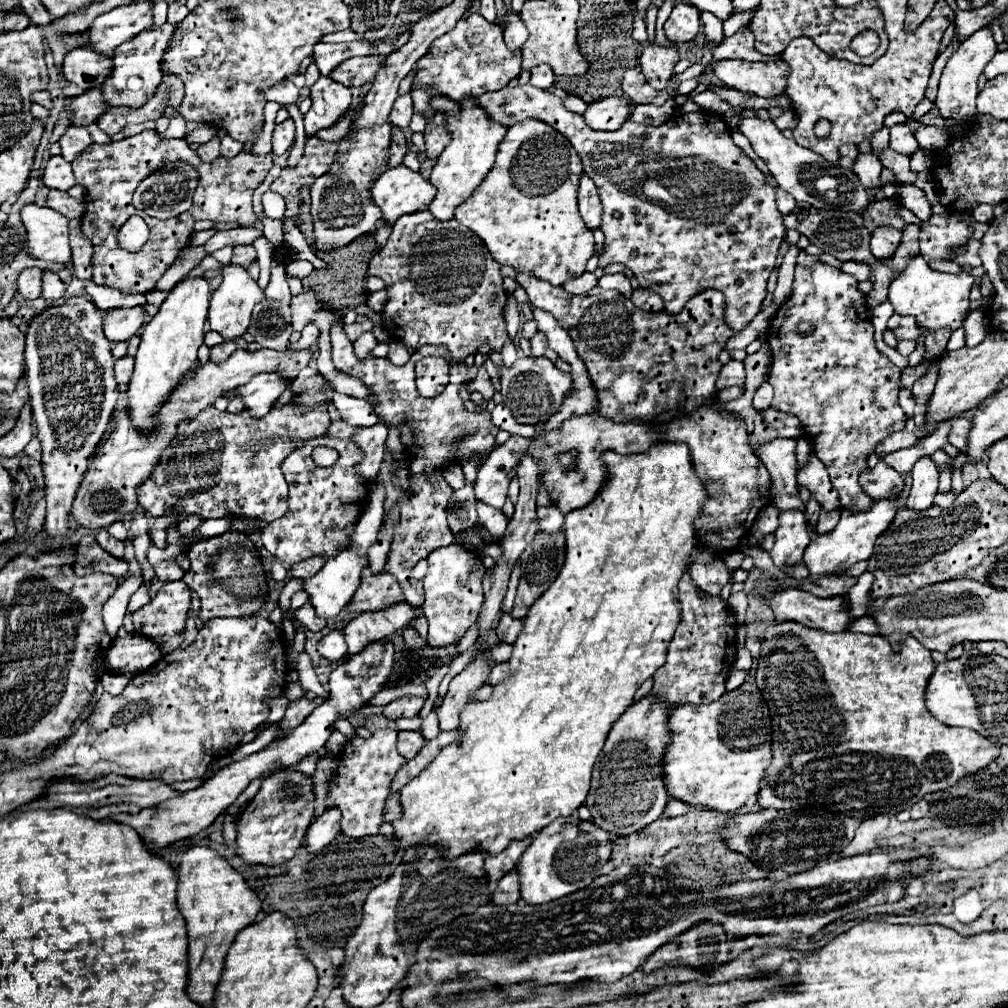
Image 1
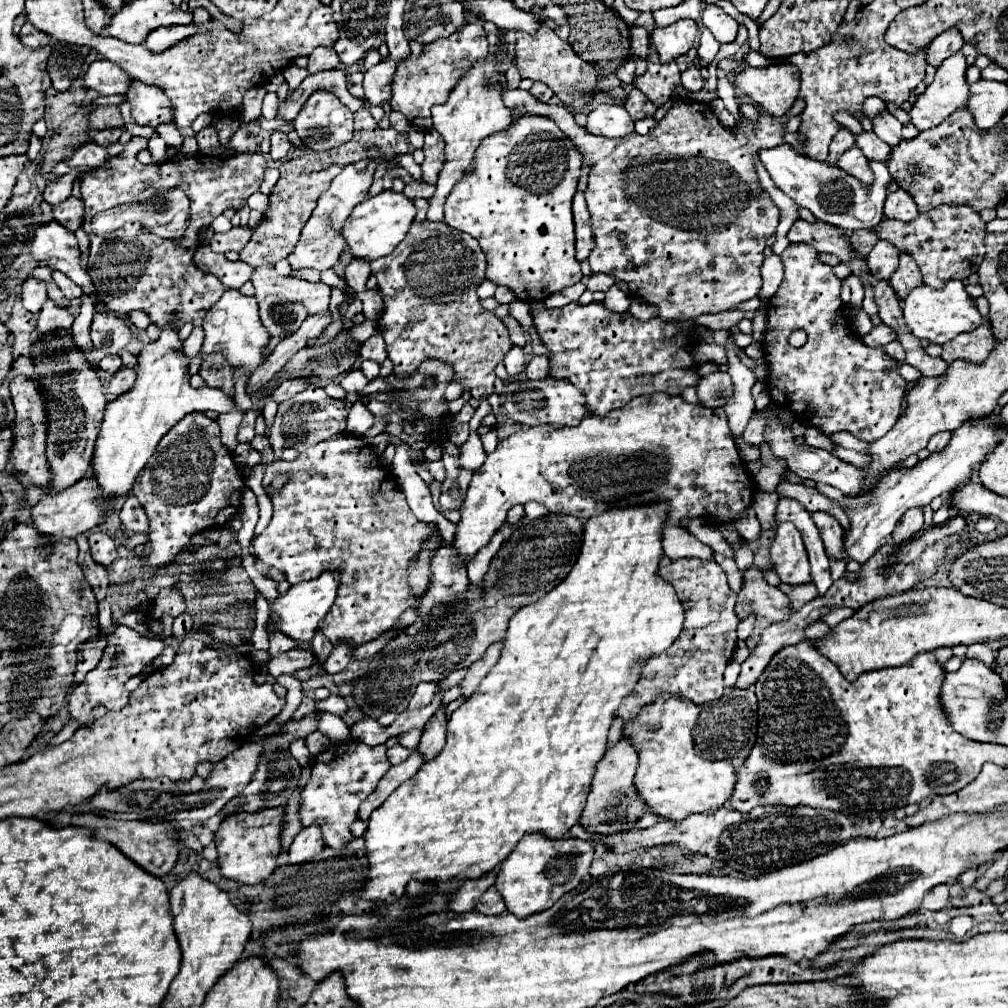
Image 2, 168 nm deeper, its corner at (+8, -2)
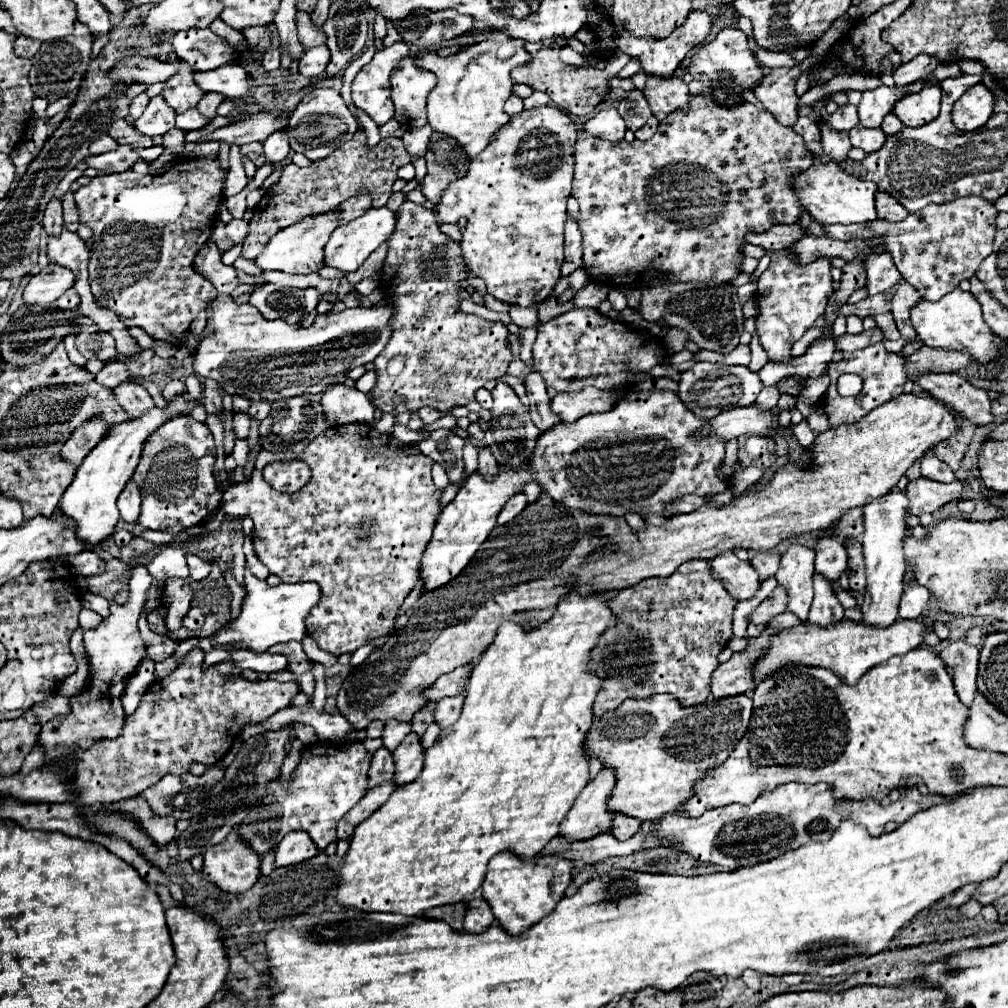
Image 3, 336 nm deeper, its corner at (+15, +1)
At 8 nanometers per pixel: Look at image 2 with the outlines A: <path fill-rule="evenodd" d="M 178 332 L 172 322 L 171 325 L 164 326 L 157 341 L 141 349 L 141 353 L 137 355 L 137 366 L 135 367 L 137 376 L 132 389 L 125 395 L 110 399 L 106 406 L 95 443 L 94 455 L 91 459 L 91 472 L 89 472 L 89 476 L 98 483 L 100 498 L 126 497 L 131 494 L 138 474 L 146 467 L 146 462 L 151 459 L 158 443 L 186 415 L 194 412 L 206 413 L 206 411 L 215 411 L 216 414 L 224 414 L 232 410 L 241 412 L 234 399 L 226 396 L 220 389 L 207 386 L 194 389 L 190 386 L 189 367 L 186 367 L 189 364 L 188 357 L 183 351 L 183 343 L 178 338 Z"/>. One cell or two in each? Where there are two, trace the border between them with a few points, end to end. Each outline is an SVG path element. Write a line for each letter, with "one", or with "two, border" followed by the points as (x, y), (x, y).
A: one

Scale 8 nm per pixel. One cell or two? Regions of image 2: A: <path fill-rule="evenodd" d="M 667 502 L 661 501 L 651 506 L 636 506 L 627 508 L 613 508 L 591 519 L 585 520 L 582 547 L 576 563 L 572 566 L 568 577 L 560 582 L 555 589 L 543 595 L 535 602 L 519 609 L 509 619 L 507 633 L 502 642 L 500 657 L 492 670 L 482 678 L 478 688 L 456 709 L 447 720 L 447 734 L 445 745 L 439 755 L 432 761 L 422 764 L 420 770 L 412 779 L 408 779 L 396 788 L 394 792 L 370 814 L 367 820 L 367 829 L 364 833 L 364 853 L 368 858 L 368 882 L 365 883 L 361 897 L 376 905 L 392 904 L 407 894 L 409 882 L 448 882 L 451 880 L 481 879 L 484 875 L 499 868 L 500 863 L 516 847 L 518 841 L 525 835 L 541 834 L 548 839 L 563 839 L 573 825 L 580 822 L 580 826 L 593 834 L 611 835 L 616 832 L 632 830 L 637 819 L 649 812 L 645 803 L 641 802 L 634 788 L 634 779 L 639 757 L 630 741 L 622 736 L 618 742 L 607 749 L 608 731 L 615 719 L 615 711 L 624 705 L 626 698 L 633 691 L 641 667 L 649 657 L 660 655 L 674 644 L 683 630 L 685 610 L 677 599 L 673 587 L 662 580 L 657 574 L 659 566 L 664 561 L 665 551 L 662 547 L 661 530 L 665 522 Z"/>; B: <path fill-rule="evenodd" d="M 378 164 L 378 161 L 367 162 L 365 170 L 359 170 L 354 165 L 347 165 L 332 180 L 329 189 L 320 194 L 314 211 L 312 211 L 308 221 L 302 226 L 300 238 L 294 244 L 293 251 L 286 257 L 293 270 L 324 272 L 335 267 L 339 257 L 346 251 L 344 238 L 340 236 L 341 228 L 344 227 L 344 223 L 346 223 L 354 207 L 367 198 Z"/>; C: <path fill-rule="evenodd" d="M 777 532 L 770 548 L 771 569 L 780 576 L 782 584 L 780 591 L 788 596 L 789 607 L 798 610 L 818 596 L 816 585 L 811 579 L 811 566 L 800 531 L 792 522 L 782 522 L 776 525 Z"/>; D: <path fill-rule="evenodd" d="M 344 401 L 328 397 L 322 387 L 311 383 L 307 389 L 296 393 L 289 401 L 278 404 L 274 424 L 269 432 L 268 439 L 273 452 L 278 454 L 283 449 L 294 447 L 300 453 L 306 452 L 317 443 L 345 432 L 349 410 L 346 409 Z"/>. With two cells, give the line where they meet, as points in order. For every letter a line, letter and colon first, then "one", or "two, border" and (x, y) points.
A: two, border (607, 749), (596, 763), (590, 790), (579, 815), (579, 821)
B: one
C: two, border (782, 582), (788, 584), (811, 582)
D: one

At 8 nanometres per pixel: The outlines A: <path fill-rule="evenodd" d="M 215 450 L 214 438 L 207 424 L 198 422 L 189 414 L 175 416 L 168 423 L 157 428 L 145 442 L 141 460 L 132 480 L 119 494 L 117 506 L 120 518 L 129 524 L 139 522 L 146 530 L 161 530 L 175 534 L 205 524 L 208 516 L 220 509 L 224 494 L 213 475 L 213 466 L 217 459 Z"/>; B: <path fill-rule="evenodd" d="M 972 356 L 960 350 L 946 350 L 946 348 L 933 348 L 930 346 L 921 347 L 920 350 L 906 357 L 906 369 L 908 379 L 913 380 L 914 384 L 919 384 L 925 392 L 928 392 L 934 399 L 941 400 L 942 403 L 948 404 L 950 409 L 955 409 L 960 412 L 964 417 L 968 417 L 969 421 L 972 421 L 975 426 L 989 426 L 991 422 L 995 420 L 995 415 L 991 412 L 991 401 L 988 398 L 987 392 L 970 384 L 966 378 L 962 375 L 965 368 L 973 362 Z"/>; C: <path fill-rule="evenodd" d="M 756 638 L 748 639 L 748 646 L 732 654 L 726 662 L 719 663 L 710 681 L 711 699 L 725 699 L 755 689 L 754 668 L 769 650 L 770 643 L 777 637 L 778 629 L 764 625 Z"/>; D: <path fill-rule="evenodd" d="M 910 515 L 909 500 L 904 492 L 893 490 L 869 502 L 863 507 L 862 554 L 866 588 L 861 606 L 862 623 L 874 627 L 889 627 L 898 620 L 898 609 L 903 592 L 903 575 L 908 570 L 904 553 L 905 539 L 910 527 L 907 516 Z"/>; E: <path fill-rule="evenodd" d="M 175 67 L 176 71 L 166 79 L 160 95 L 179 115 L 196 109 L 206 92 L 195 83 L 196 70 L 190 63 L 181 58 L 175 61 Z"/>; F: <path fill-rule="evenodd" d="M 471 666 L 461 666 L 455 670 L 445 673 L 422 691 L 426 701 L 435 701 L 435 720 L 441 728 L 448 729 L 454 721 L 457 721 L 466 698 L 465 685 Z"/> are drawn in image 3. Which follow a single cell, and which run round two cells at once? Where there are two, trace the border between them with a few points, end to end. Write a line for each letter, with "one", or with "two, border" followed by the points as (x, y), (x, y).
A: two, border (132, 480), (139, 488), (141, 497), (138, 521)
B: two, border (961, 373), (926, 371), (917, 374), (914, 381)
C: one
D: one
E: one
F: two, border (463, 690), (460, 690), (455, 695), (445, 696), (436, 702)

